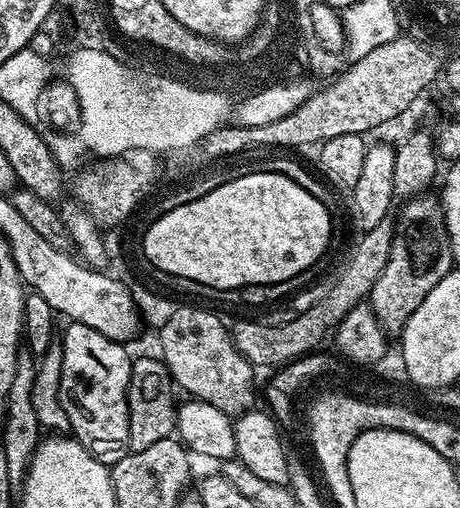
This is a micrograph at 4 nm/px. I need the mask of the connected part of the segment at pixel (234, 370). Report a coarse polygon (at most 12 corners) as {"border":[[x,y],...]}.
{"border":[[212,311],[158,328],[177,388],[230,417],[253,406],[251,363]]}

